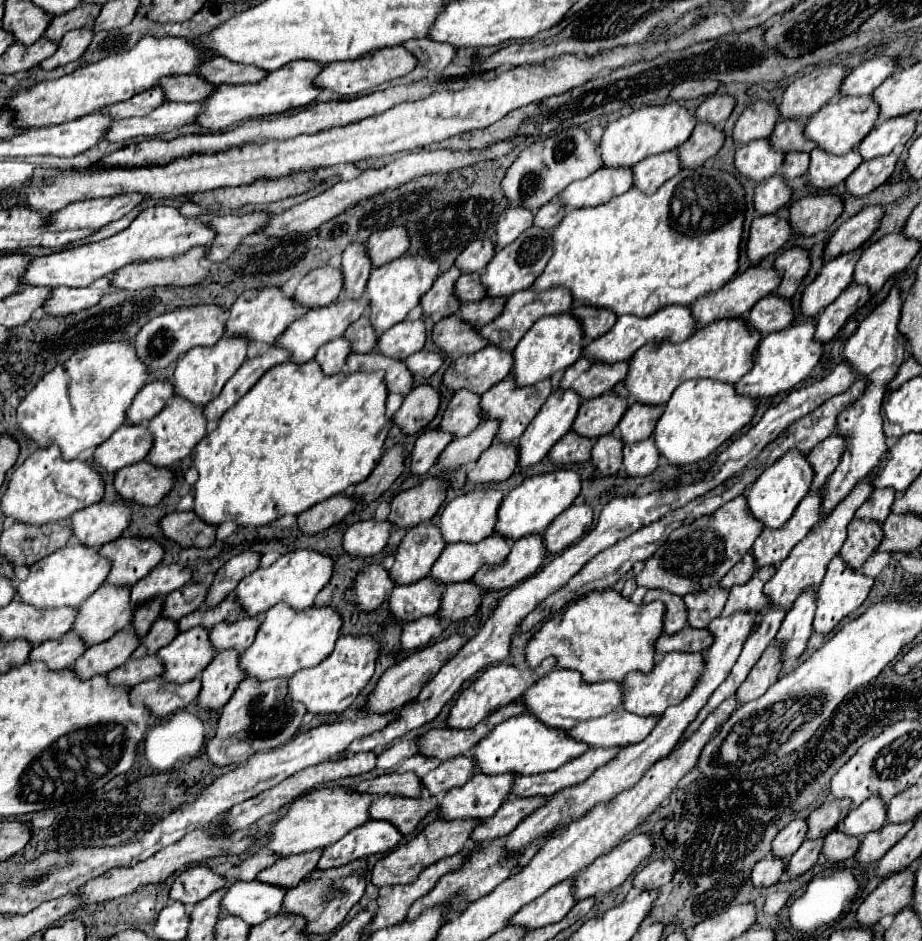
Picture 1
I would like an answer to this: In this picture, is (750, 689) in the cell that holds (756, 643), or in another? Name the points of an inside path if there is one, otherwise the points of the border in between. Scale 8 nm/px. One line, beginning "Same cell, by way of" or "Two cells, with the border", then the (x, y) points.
Two cells, with the border (734, 696), (739, 686), (749, 677), (751, 670), (757, 665), (765, 650), (774, 643)

